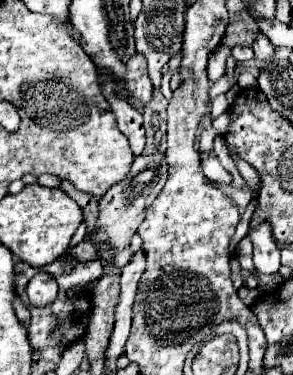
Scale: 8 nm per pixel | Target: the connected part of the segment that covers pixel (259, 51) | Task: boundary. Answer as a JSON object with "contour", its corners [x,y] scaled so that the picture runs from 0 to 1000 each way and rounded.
{"contour":[[[884,85],[884,91],[877,91],[877,107],[870,107],[870,117],[863,117],[870,155],[925,165],[925,160],[932,160],[932,133],[939,133],[939,123],[918,112],[918,101],[911,101],[898,85]]]}

